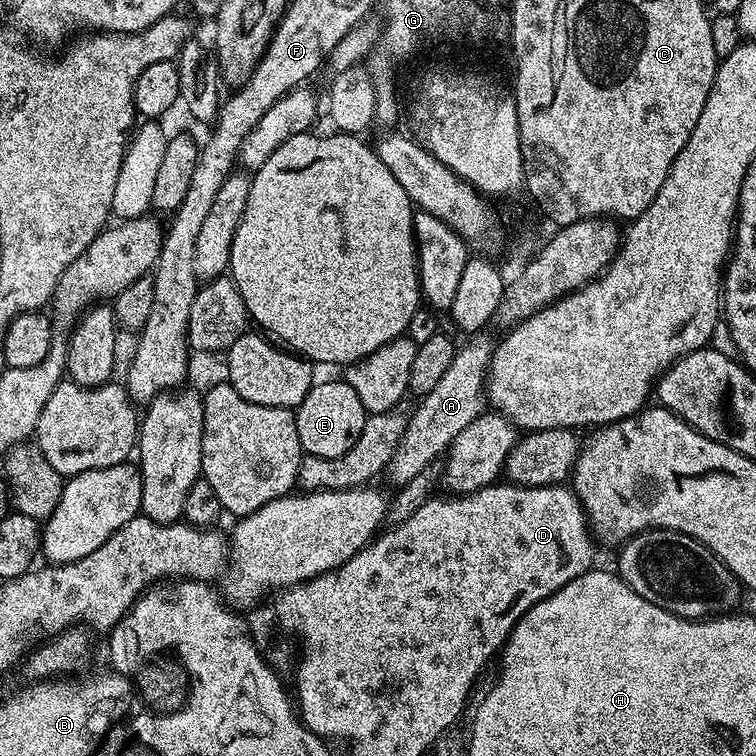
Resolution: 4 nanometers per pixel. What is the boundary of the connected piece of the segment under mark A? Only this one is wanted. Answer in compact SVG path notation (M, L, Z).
M476 334L471 337L468 345L461 347L456 353L454 362L450 362L450 370L442 374L438 386L434 390L423 393L420 405L408 418L408 425L394 450L394 458L386 469L387 475L392 475L393 485L399 486L410 482L426 466L436 464L438 458L447 453L452 440L474 422L486 408L486 381L488 379L488 364L492 360L494 344L484 337Z

